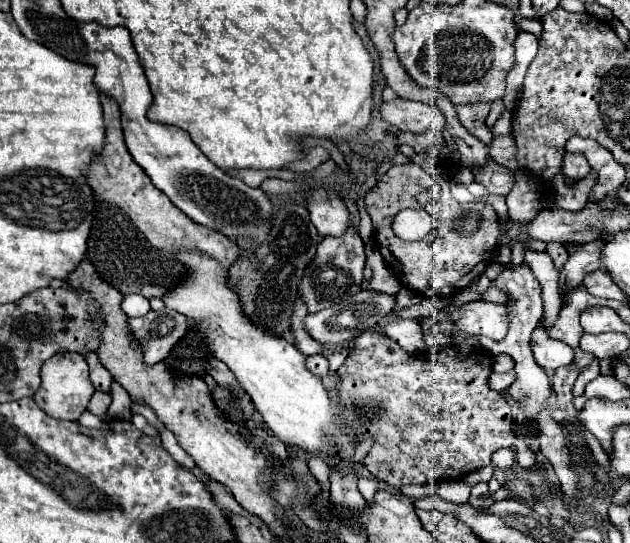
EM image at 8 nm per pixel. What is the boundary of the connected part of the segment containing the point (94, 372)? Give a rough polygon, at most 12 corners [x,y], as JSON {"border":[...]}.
{"border":[[88,353],[90,367],[96,391],[112,391],[112,375],[100,363],[96,353]]}

